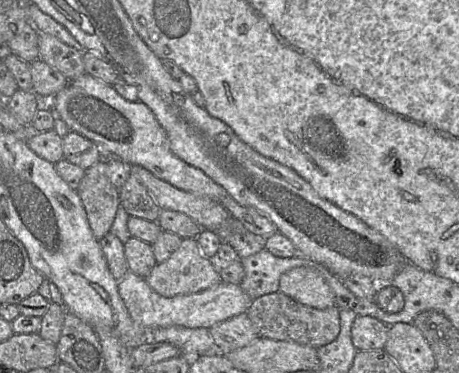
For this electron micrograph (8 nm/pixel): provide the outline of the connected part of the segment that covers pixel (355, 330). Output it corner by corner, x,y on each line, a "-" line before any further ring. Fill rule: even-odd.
358,315
351,329
352,343
358,351
384,349
388,328
389,326
375,317

